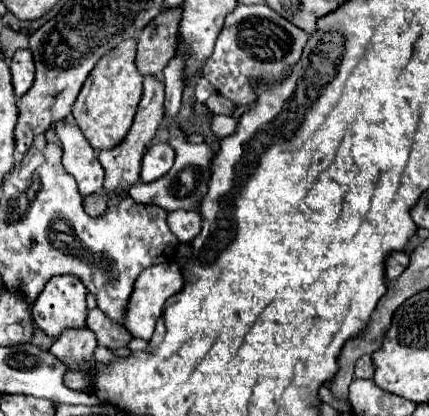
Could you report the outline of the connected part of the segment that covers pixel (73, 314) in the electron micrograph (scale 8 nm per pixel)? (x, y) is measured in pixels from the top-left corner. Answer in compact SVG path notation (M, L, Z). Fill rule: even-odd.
M76 275L52 277L32 307L34 323L50 337L58 337L68 327L82 327L88 315L86 293Z

